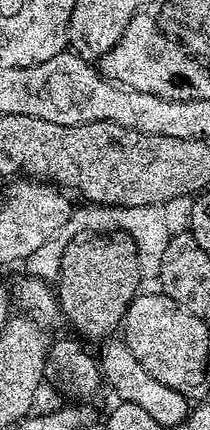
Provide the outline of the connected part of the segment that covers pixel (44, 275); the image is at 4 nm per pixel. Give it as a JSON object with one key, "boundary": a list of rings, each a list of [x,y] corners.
{"boundary":[[[175,197],[158,205],[104,206],[96,203],[85,203],[75,207],[72,215],[59,232],[46,244],[37,248],[24,262],[29,277],[40,278],[47,282],[55,281],[60,275],[62,252],[71,241],[88,234],[123,233],[128,235],[136,246],[139,256],[139,272],[143,281],[157,281],[160,276],[163,253],[176,227],[176,220],[191,217],[193,199],[191,197]]]}

